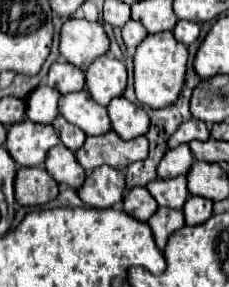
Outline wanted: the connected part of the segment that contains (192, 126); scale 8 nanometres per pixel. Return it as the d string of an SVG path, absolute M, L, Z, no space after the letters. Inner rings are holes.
M191 118L183 124L179 124L179 128L171 134L171 138L167 140L167 146L169 148L175 148L177 144L183 144L183 142L191 142L191 140L207 140L209 138L209 128L205 122L197 120L197 118Z

